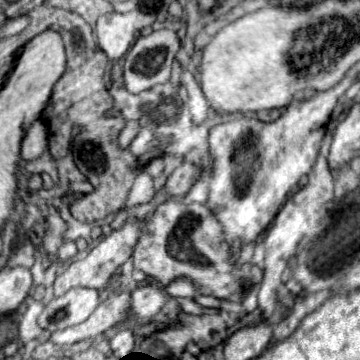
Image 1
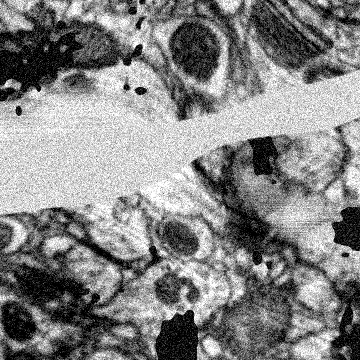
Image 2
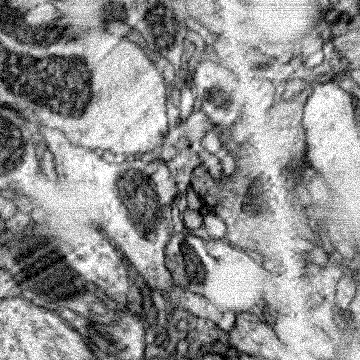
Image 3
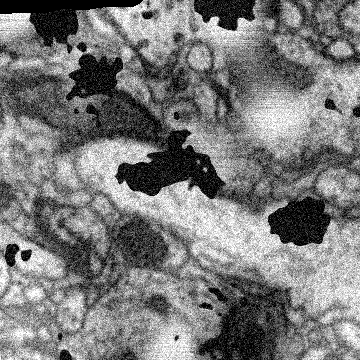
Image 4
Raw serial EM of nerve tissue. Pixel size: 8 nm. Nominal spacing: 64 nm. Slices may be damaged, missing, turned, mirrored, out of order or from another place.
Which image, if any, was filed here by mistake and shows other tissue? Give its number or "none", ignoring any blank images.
none

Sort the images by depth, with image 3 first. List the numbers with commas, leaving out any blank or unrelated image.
3, 1, 2, 4

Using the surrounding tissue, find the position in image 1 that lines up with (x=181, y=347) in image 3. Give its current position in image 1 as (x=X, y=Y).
(x=212, y=324)

